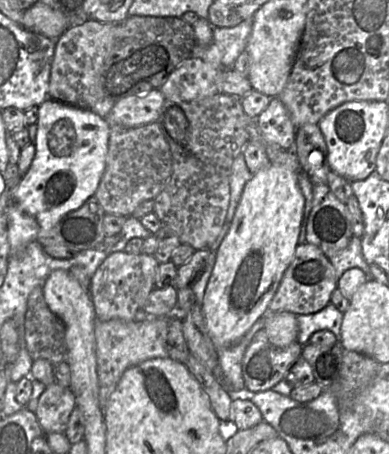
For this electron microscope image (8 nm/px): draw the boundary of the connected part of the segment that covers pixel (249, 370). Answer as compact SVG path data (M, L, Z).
M264 329L254 335L242 360L245 387L251 393L272 391L286 379L291 367L302 355L303 346L298 341L284 348L269 342Z

